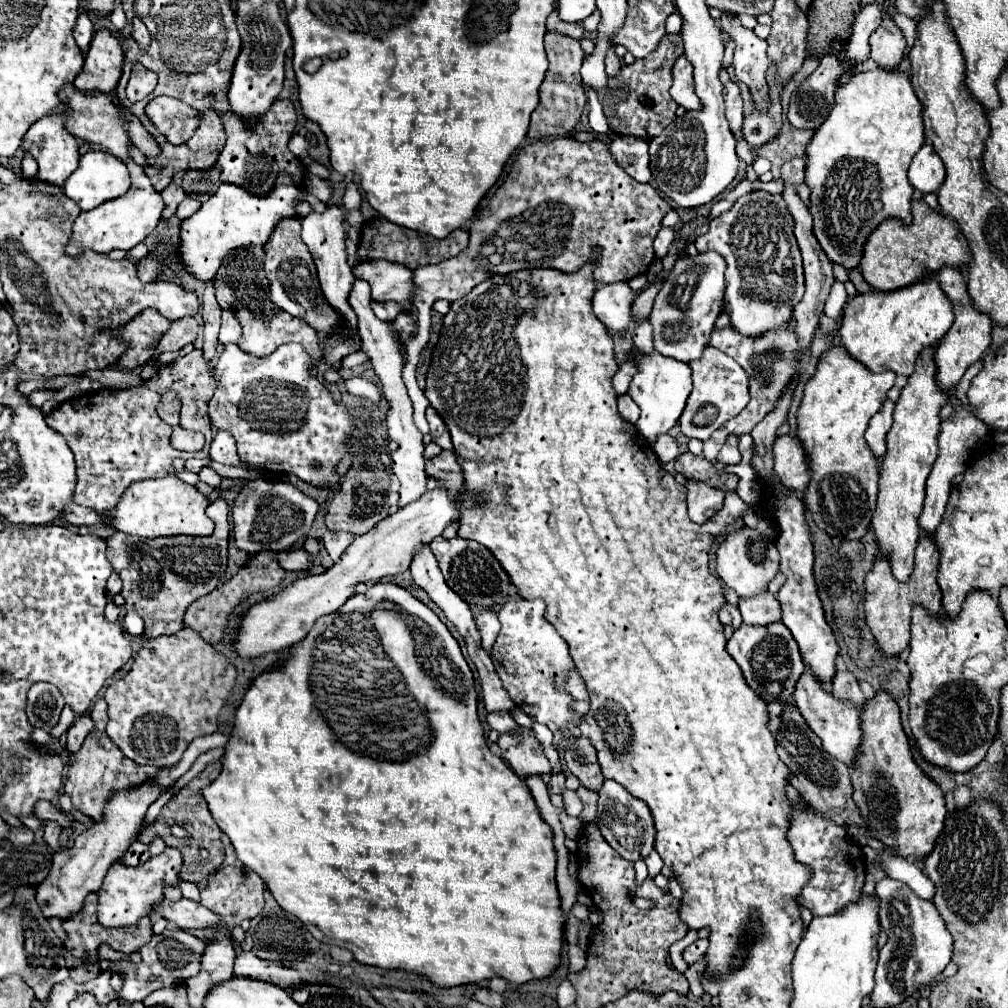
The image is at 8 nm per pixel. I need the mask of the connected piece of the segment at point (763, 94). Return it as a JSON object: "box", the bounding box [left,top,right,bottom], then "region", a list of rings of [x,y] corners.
{"box":[719,12,769,104],"region":[[[727,12],[721,14],[719,28],[725,34],[729,34],[737,44],[733,56],[737,78],[745,82],[751,88],[751,92],[755,92],[755,100],[763,104],[763,100],[767,100],[767,78],[765,78],[765,72],[769,68],[767,40],[759,38],[753,30],[745,28],[737,16],[731,16]]]}

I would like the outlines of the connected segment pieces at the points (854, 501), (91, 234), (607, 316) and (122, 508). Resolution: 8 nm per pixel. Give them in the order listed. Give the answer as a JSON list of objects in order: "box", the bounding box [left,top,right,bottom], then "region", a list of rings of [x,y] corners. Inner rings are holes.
[{"box":[797,344,897,540],"region":[[[831,344],[819,358],[815,374],[807,380],[803,390],[803,400],[797,410],[797,424],[799,424],[799,440],[803,442],[813,478],[803,494],[807,502],[807,510],[813,514],[817,526],[825,530],[831,536],[841,536],[845,540],[857,540],[861,538],[871,524],[871,516],[875,512],[877,504],[877,458],[869,450],[863,434],[867,430],[869,420],[881,410],[883,400],[887,400],[887,392],[893,386],[897,374],[887,372],[871,372],[865,364],[859,364],[845,348],[843,344]]]},{"box":[67,160,163,256],"region":[[[129,160],[127,168],[131,177],[129,192],[115,198],[115,200],[107,200],[107,204],[99,204],[99,208],[93,208],[89,212],[81,212],[79,218],[75,218],[73,238],[67,246],[67,254],[77,256],[87,248],[95,250],[99,254],[107,254],[109,250],[115,250],[115,248],[129,250],[129,248],[137,246],[139,242],[143,242],[143,238],[155,230],[157,222],[161,220],[163,198],[153,188],[149,176],[143,172],[143,168],[139,164]]]},{"box":[593,282,643,332],"region":[[[627,282],[603,286],[593,296],[593,312],[609,330],[625,332],[631,324],[631,302],[643,290],[631,290]]]},{"box":[105,474,213,538],"region":[[[169,474],[165,478],[159,480],[141,480],[135,482],[127,488],[127,492],[123,494],[123,498],[119,500],[115,512],[105,512],[105,514],[115,514],[115,520],[111,522],[111,526],[115,530],[121,530],[125,534],[133,534],[139,538],[157,538],[157,536],[177,536],[177,534],[189,534],[189,536],[209,536],[213,532],[213,520],[207,518],[205,508],[209,506],[209,498],[203,496],[195,486],[185,484],[183,480],[179,480],[175,474]]]}]

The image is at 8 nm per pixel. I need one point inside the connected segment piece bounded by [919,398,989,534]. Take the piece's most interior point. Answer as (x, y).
(959, 436)

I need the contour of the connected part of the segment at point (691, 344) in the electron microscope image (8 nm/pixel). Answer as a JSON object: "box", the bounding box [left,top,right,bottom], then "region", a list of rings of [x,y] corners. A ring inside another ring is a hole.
{"box":[649,252,725,362],"region":[[[703,252],[695,258],[679,258],[671,276],[665,280],[669,282],[669,310],[663,306],[663,296],[657,298],[649,324],[653,326],[653,340],[655,350],[663,356],[677,358],[681,362],[697,360],[703,354],[703,348],[713,332],[715,320],[723,310],[723,290],[725,290],[725,260],[717,252]]]}

